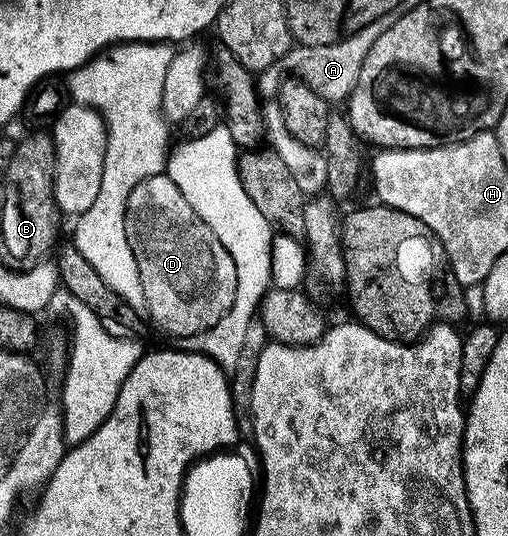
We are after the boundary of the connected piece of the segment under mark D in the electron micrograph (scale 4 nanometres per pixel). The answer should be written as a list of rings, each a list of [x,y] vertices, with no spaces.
[[[166,172],[145,178],[136,184],[136,188],[132,188],[132,196],[128,196],[126,205],[124,228],[128,248],[132,248],[132,256],[136,256],[136,268],[140,268],[140,284],[144,284],[145,313],[149,321],[154,321],[164,333],[171,334],[174,340],[202,333],[218,324],[220,318],[232,308],[236,299],[236,264],[228,249],[193,211],[192,205],[188,204]]]

